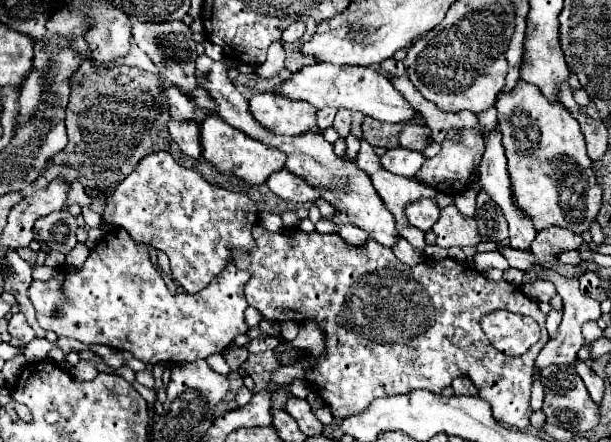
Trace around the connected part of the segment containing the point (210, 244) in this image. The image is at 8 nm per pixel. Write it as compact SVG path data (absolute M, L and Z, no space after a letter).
M153 151L137 165L137 169L127 179L123 179L115 187L115 191L107 199L103 221L127 229L127 233L135 237L137 243L153 245L155 249L165 251L171 259L171 271L175 281L185 293L193 295L207 287L213 277L217 277L225 269L225 265L231 261L231 249L237 247L243 251L251 251L255 247L251 229L259 223L259 211L255 201L251 201L247 195L215 187L207 183L197 171L179 165L171 153Z

